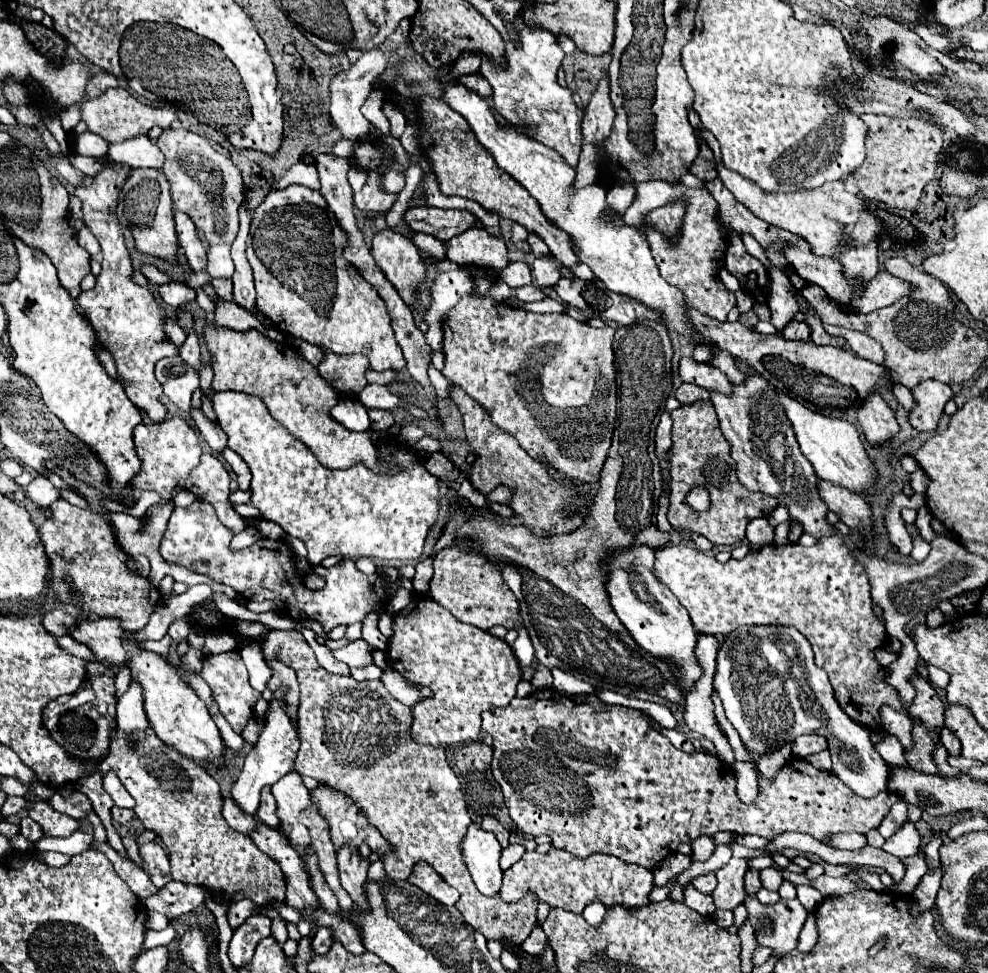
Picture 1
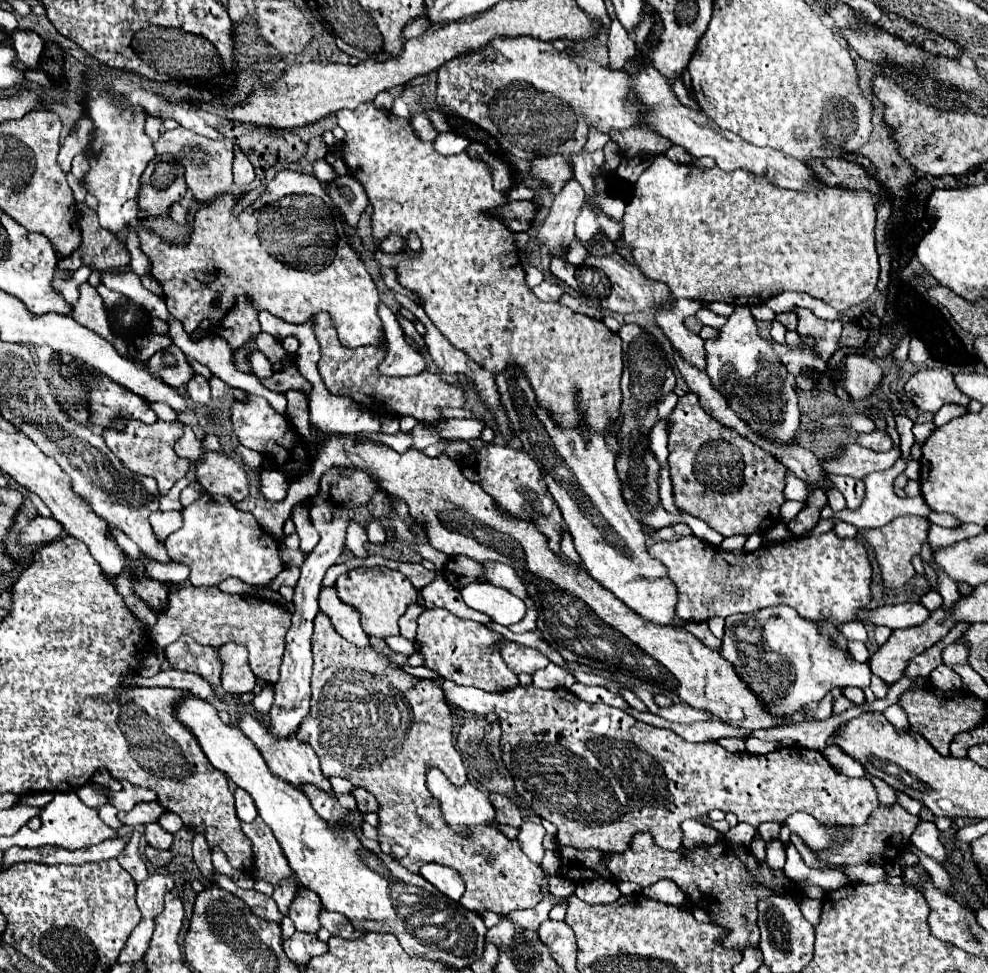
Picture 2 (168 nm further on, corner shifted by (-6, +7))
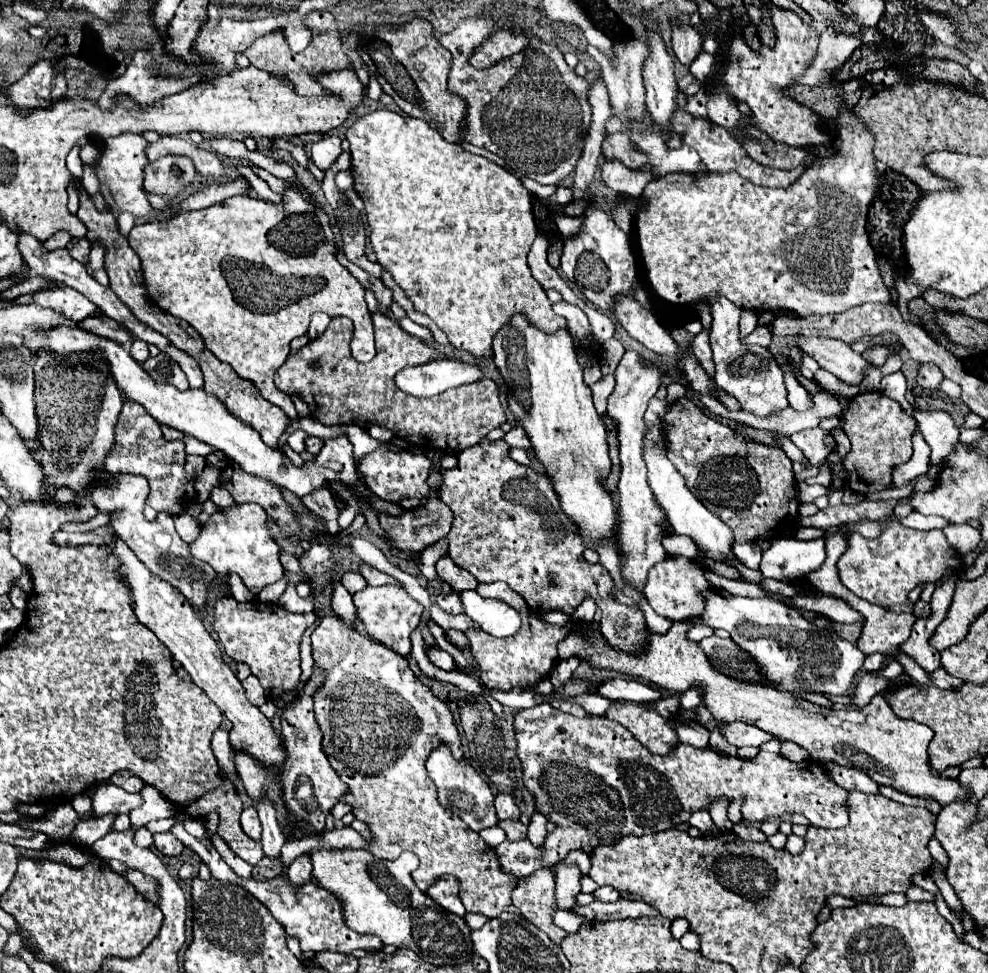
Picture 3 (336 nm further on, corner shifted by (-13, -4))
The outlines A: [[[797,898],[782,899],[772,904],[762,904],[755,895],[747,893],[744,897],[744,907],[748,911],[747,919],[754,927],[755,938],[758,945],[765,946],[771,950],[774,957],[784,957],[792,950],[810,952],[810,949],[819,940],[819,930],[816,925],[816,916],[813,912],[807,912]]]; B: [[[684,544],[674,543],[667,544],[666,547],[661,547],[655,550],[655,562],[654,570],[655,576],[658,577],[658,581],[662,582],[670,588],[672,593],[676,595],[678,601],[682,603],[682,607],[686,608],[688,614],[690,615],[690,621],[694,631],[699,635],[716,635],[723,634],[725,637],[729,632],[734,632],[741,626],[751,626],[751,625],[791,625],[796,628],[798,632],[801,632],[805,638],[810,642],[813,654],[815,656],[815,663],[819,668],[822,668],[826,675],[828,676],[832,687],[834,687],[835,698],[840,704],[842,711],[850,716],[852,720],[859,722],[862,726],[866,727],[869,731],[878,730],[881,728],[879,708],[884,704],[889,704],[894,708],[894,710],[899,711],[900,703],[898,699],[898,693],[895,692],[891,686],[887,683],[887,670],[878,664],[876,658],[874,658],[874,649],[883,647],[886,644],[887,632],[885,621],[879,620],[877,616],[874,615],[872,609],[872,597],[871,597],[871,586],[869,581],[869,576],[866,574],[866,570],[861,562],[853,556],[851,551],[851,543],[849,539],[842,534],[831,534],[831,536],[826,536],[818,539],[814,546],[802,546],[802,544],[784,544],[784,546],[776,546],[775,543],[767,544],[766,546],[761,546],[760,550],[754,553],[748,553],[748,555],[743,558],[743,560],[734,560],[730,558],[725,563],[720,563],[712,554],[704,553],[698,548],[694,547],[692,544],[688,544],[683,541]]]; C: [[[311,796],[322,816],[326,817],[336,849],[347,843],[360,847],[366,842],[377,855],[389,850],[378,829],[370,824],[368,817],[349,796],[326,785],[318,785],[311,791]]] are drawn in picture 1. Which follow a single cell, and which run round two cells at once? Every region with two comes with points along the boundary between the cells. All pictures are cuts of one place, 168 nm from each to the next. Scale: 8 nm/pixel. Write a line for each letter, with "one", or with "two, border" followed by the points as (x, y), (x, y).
A: two, border (809, 913), (803, 921), (799, 932), (797, 948)
B: one
C: one

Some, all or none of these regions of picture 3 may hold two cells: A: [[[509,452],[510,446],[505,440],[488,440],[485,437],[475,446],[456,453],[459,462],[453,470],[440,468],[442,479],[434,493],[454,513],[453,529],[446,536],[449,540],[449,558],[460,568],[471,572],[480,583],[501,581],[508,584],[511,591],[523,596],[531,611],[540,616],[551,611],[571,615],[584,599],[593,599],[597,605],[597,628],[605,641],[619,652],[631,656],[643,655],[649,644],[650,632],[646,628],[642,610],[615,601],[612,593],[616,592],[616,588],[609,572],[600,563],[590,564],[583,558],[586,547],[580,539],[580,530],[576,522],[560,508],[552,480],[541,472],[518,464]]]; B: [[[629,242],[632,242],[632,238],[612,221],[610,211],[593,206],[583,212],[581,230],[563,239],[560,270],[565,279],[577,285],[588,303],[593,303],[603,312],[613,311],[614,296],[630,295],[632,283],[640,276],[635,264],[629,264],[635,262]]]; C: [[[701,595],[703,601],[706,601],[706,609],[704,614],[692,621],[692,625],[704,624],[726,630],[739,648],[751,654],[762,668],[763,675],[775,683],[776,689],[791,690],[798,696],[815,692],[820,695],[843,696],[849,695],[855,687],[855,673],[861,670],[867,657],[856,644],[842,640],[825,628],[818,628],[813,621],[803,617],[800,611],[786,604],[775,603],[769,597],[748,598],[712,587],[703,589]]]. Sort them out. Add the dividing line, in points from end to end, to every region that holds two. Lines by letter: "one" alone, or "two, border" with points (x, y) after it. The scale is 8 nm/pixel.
A: one
B: one
C: one

